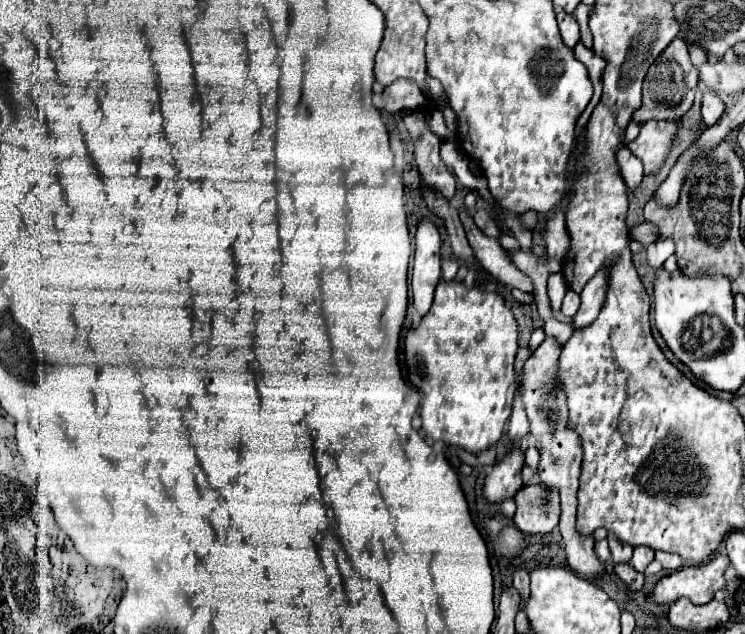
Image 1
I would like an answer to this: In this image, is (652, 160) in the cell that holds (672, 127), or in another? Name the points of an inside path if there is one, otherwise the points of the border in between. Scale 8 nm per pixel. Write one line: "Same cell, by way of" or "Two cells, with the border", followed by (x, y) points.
Same cell, by way of (658, 143)

